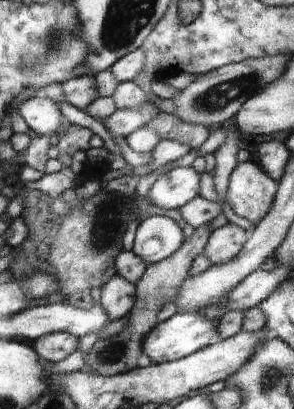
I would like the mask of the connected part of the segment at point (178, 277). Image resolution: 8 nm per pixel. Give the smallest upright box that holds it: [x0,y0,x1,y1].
[84,224,213,376]

